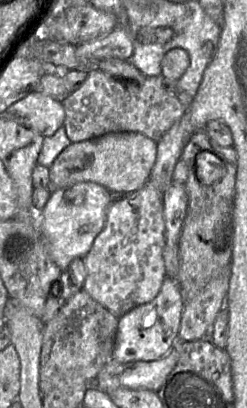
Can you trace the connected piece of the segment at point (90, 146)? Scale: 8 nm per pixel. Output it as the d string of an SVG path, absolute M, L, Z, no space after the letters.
M112 132L86 141L72 143L56 158L49 169L51 192L80 182L95 182L114 195L141 189L149 181L157 156L157 142L139 132Z

